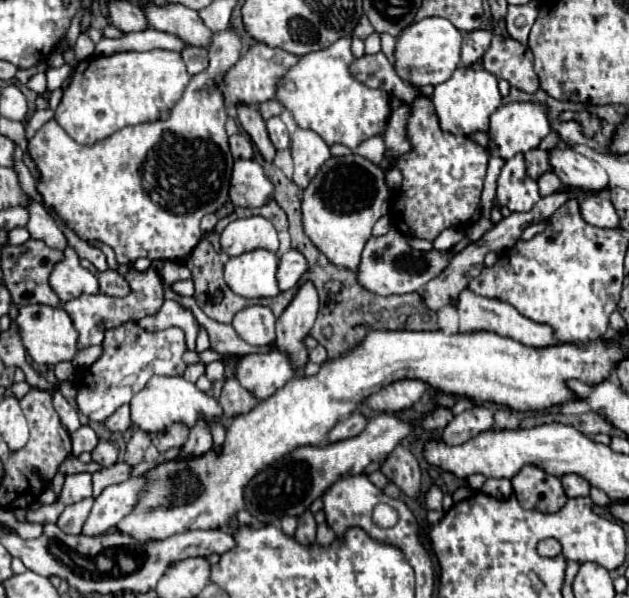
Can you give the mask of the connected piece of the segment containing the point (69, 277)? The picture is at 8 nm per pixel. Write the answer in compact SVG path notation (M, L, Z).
M67 245L65 247L65 259L57 263L53 269L49 283L53 291L59 295L61 303L67 303L83 293L99 293L99 279L89 269L83 269L79 265L77 253Z

